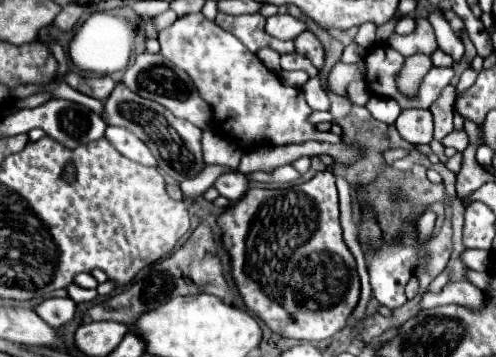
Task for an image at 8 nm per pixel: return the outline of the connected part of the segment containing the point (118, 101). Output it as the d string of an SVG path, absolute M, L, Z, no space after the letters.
M121 82L115 86L115 90L103 104L105 104L103 120L111 126L123 126L131 130L157 158L157 168L163 174L171 176L175 182L195 178L195 174L203 170L205 162L201 158L201 130L197 126L175 118L167 108L153 100L141 98L139 94L127 90L127 86L123 86Z

